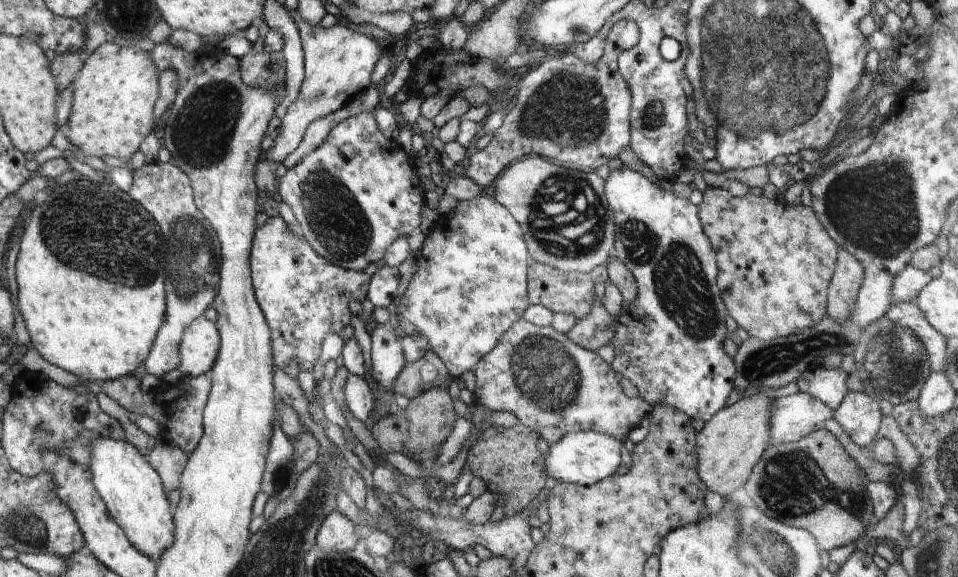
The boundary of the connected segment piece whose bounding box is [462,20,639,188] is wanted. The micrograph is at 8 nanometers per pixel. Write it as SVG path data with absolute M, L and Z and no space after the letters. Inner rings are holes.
M619 20L611 26L606 40L606 52L595 63L585 63L572 51L563 52L558 58L548 59L541 66L532 68L524 79L517 80L515 90L516 104L505 114L503 124L495 132L492 141L483 149L472 150L466 162L462 164L464 175L470 177L477 185L487 187L512 163L530 156L546 156L558 162L572 162L576 166L586 166L596 170L608 164L610 158L618 157L621 150L631 141L630 115L631 90L617 65L619 54L636 46L639 41L639 28L631 20Z

